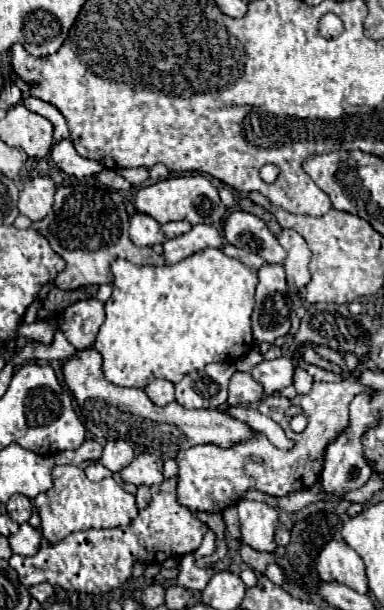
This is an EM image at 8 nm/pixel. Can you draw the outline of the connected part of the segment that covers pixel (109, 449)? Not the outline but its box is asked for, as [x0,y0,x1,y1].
[100,440,134,472]

